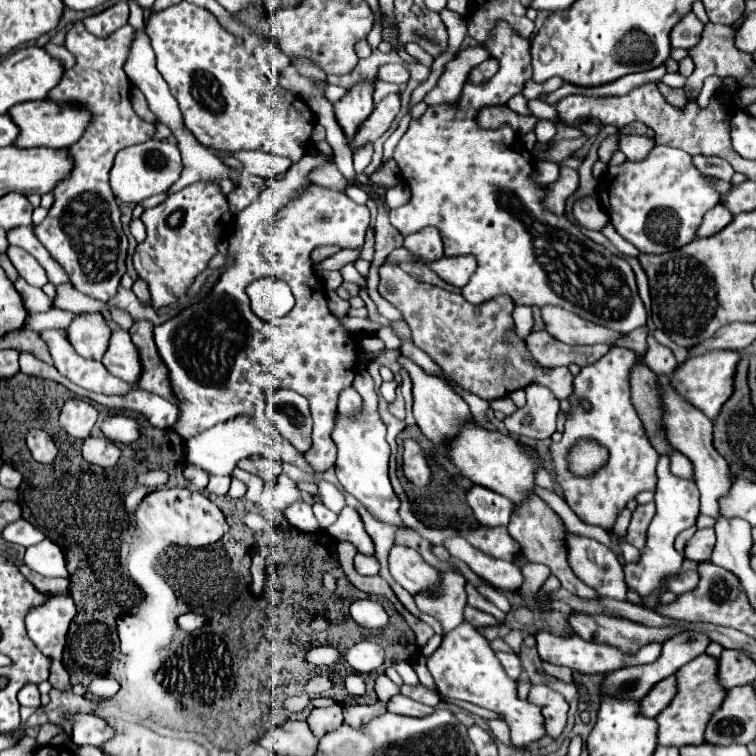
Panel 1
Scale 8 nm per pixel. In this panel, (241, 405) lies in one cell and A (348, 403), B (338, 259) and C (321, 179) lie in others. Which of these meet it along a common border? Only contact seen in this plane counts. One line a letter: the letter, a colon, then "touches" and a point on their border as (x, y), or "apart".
A: touches (338, 395)
B: touches (349, 248)
C: touches (327, 188)

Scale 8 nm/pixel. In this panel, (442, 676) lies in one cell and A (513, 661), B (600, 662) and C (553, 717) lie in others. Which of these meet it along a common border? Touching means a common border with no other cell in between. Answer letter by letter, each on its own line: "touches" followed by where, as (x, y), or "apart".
A: touches (503, 668)
B: apart
C: touches (543, 722)

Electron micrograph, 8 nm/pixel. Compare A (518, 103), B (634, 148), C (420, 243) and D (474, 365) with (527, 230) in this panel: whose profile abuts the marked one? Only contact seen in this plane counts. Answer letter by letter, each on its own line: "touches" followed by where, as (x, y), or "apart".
A: touches (512, 97)
B: apart
C: touches (436, 230)
D: touches (487, 300)

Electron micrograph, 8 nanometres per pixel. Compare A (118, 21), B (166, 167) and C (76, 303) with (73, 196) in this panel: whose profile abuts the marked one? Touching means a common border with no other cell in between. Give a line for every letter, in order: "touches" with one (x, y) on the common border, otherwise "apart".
A: touches (94, 34)
B: touches (113, 162)
C: touches (86, 294)

